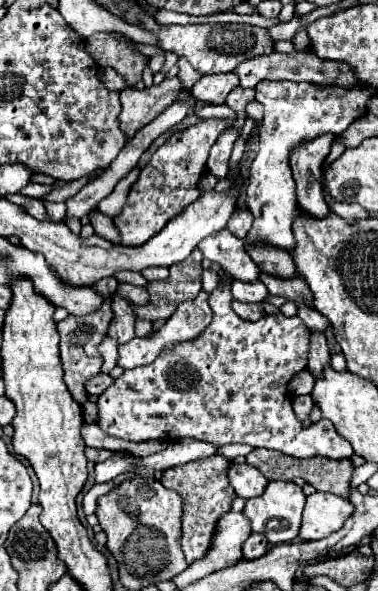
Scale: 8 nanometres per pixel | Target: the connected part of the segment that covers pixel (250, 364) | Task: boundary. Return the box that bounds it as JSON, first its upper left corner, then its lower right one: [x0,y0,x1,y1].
[97,288,353,458]

